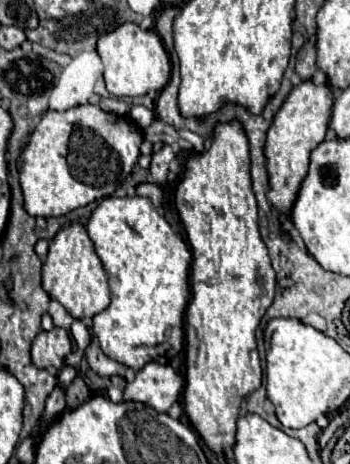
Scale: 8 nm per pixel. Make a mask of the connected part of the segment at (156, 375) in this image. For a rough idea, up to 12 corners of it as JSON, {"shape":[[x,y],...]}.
{"shape":[[151,361],[127,383],[125,401],[167,413],[183,377]]}

